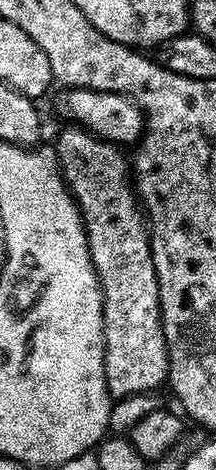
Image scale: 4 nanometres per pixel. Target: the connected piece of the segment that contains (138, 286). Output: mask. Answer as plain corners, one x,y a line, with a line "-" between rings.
67,127
67,132
58,140
56,159
63,180
76,197
76,203
86,225
86,245
98,273
98,285
102,288
102,313
104,314
104,378
111,397
131,396
154,392
167,383
170,374
168,350
162,329
162,315
158,301
156,270
152,266
150,233
144,213
135,193
122,183
128,180
128,160
122,157
123,149
99,140
97,136
77,127

